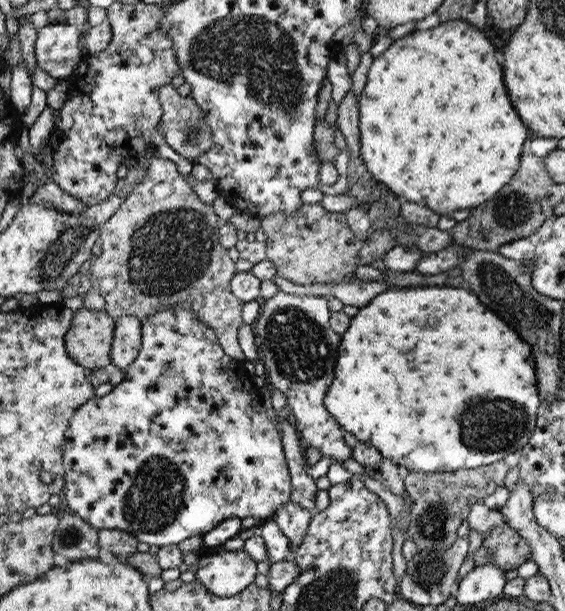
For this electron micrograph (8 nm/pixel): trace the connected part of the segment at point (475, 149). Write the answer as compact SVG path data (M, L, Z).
M456 19L439 24L424 32L413 32L407 37L397 40L387 51L376 59L374 66L368 71L367 81L361 95L358 97L358 120L360 131L360 158L373 180L391 189L395 195L405 197L407 201L423 203L440 215L451 215L458 209L472 209L492 199L499 190L516 176L520 167L521 145L527 139L527 126L521 123L515 113L505 85L503 85L503 69L495 59L495 47L487 41L481 31L475 29L468 21Z

